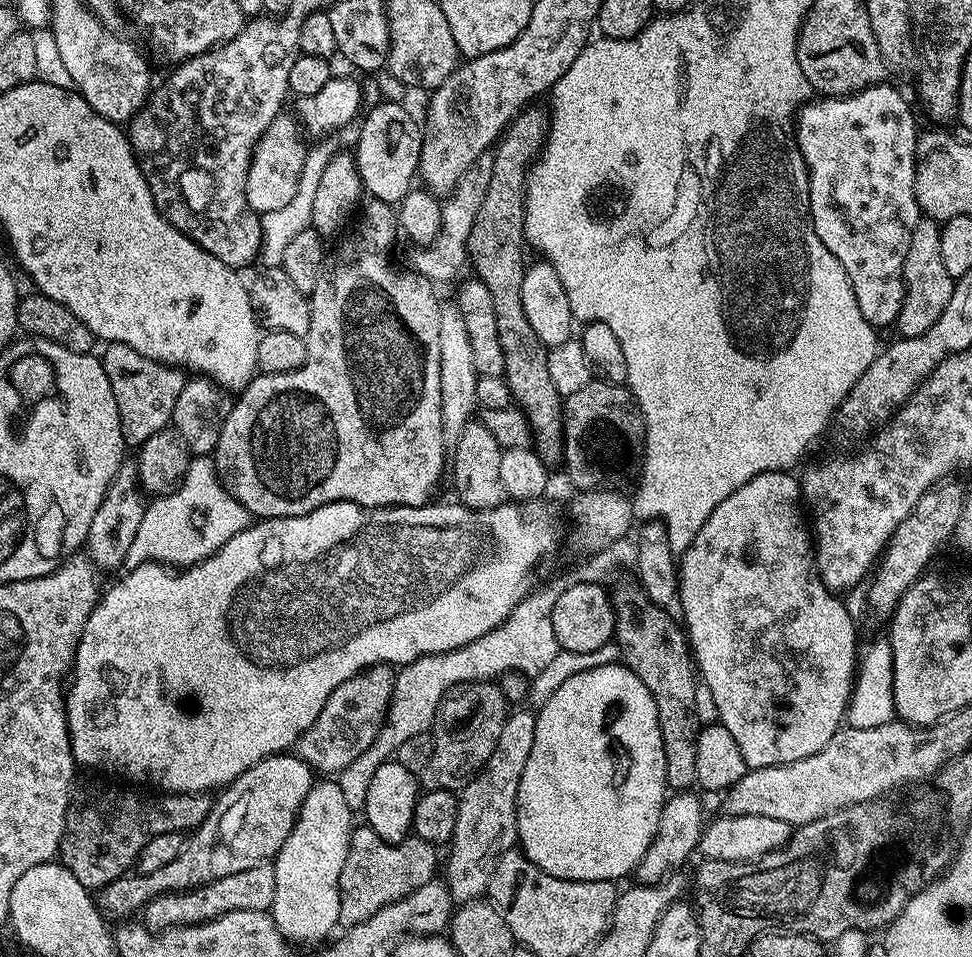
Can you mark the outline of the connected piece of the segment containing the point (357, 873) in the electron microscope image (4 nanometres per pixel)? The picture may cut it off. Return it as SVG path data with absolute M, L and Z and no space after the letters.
M367 826L352 829L350 846L346 854L346 866L342 866L340 879L340 924L351 926L366 922L378 910L409 896L414 890L437 879L437 845L410 834L402 842L388 844Z

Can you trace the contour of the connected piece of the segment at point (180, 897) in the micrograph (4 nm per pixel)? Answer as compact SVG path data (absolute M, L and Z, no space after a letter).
M265 862L258 866L250 866L250 870L238 870L238 874L226 874L226 878L218 878L209 884L200 884L187 892L163 892L155 900L144 905L142 922L152 932L165 932L167 928L181 928L184 924L200 924L203 920L212 920L227 912L237 912L243 908L268 912L274 902L274 870L272 864Z

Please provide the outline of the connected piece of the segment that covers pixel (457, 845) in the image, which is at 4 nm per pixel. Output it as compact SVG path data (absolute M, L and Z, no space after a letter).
M516 710L511 713L508 717L508 721L502 726L502 734L498 734L498 746L494 746L494 754L490 754L490 758L484 763L480 771L464 785L463 788L459 789L458 792L458 822L454 826L454 834L450 841L450 847L447 849L448 861L443 861L442 864L442 880L443 883L447 884L448 892L452 895L453 901L456 902L467 902L483 897L488 890L488 883L492 877L492 871L494 866L498 862L501 852L509 851L517 843L516 839L516 799L518 798L518 786L522 782L522 770L526 766L526 758L530 758L530 746L534 746L534 730L536 729L536 712L527 710L528 712L520 712L524 710Z

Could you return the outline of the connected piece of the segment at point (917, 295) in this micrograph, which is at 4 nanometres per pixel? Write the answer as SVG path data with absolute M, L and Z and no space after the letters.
M922 218L914 226L914 234L910 234L910 250L906 250L904 263L904 301L898 314L894 328L901 337L924 336L938 318L942 318L942 310L950 302L950 294L954 277L942 263L941 225L931 218Z

